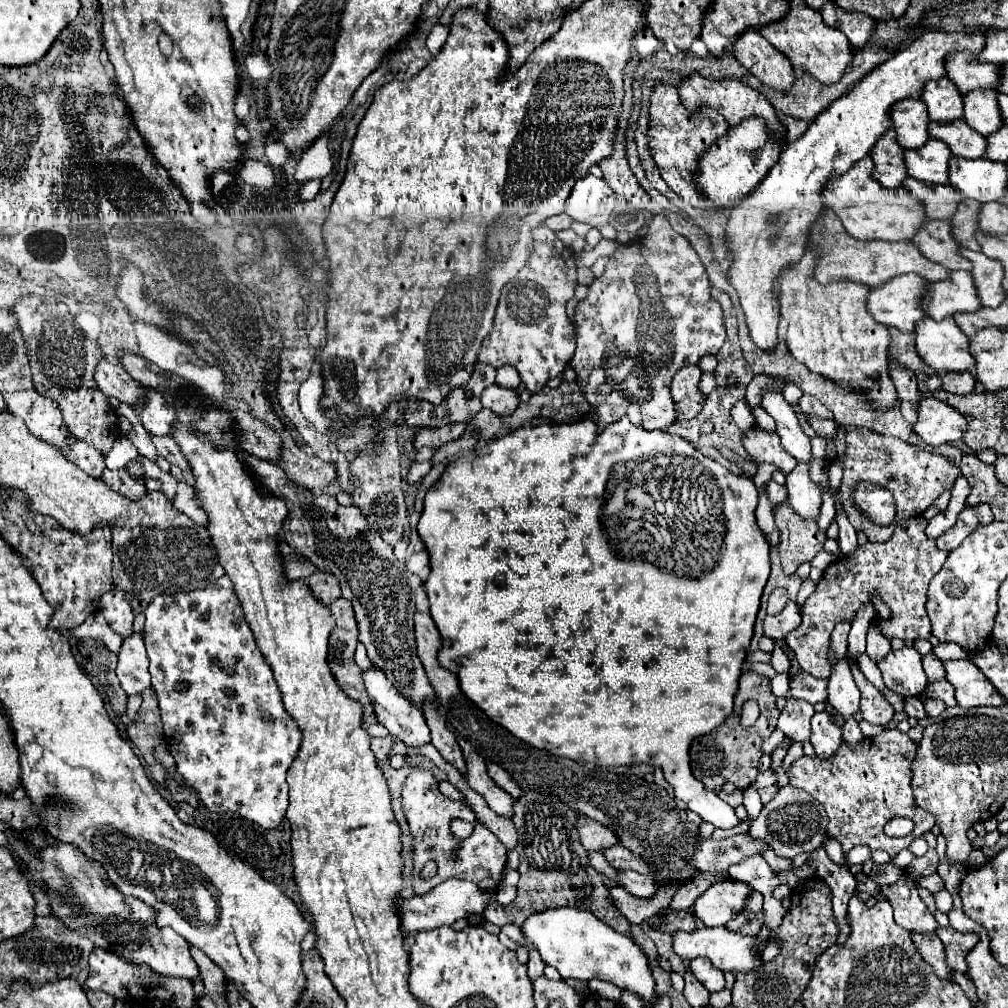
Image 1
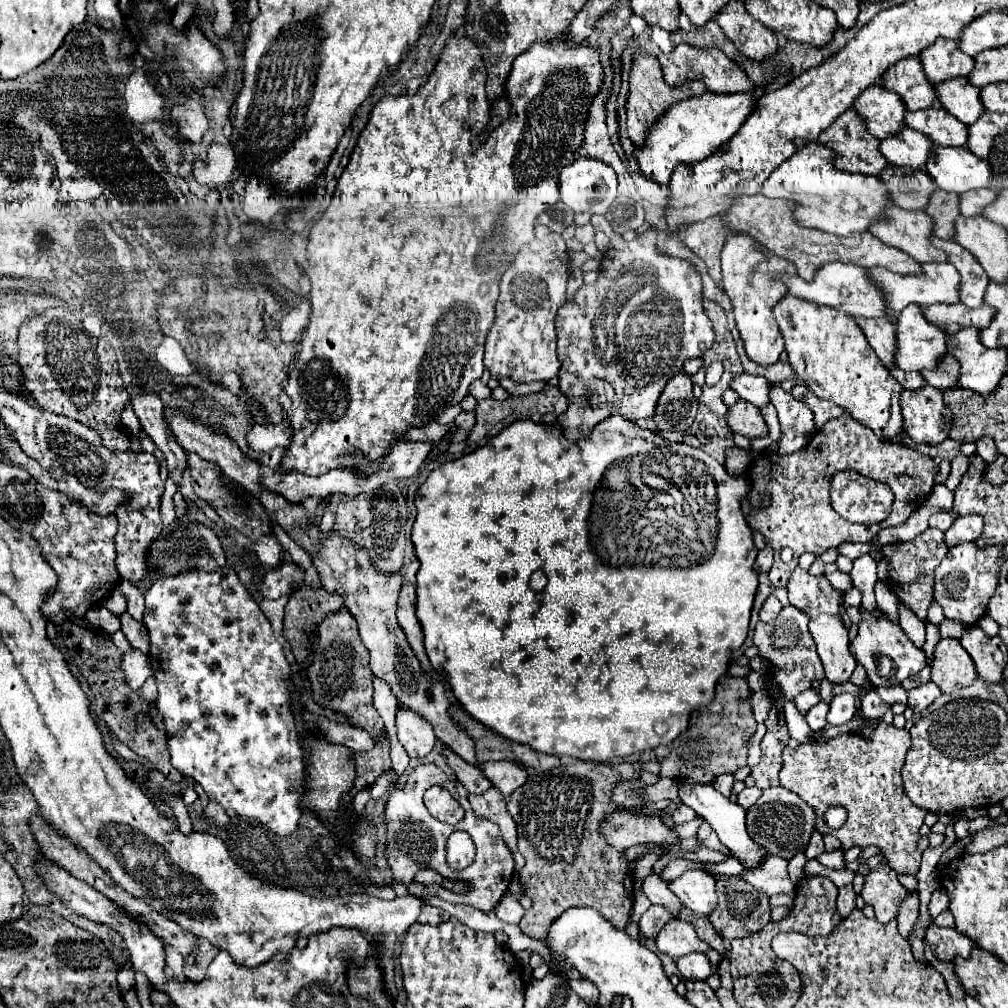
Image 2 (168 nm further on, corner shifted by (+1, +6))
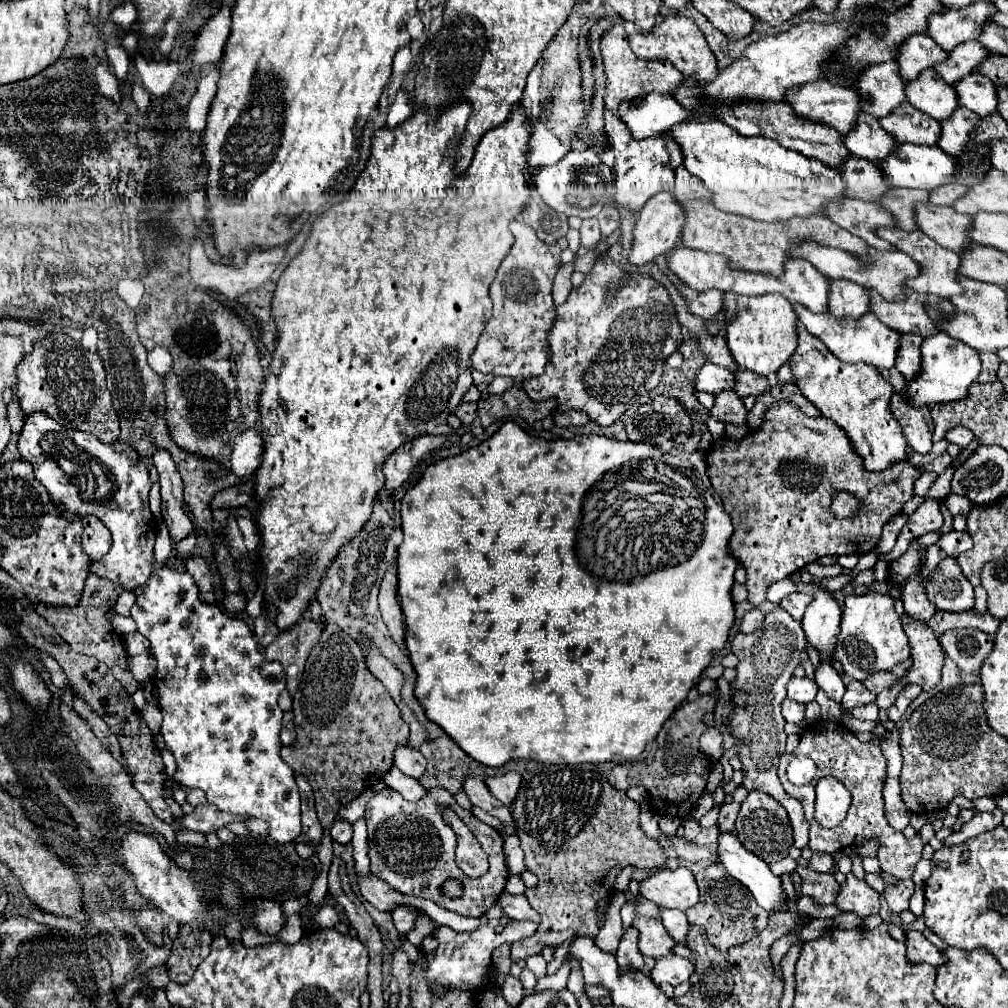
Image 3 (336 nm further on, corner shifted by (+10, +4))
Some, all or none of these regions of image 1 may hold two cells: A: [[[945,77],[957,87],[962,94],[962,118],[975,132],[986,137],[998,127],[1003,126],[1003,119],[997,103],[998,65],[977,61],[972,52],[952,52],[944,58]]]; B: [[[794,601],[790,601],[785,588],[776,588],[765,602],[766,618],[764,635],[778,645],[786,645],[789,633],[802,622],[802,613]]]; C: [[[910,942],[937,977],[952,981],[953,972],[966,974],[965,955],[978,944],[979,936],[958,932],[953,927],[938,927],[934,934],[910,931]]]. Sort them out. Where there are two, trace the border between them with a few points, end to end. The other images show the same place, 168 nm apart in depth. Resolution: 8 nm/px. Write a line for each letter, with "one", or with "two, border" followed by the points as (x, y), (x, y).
A: two, border (995, 90), (988, 86), (981, 86), (967, 90), (962, 95)
B: two, border (789, 601), (779, 613), (766, 615)
C: two, border (935, 933), (943, 946), (945, 964), (952, 972)

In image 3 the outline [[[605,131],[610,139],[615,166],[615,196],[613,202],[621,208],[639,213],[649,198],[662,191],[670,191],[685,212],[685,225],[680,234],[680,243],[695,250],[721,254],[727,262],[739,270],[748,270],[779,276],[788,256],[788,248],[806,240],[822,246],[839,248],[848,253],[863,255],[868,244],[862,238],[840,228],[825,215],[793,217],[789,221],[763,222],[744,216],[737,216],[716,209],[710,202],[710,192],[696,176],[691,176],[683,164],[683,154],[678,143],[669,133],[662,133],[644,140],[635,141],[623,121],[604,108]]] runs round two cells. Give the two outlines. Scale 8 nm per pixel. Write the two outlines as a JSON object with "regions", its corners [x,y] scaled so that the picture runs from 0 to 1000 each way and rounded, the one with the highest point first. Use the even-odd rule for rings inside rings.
{"regions":[[[[602,106],[599,107],[599,123],[608,153],[610,153],[610,165],[607,168],[610,172],[608,200],[625,210],[634,211],[644,196],[653,190],[667,189],[670,169],[678,163],[677,150],[662,131],[630,140],[625,129],[618,124],[618,120],[607,114]]],[[[679,165],[670,169],[669,186],[665,189],[680,210],[680,223],[675,232],[675,241],[689,248],[715,252],[721,260],[733,268],[742,268],[773,274],[782,254],[782,246],[800,238],[812,240],[815,244],[832,246],[841,251],[856,253],[861,242],[855,236],[833,226],[818,213],[787,215],[783,219],[757,220],[738,214],[731,214],[710,207],[704,200],[704,190],[690,175],[686,175]]]]}

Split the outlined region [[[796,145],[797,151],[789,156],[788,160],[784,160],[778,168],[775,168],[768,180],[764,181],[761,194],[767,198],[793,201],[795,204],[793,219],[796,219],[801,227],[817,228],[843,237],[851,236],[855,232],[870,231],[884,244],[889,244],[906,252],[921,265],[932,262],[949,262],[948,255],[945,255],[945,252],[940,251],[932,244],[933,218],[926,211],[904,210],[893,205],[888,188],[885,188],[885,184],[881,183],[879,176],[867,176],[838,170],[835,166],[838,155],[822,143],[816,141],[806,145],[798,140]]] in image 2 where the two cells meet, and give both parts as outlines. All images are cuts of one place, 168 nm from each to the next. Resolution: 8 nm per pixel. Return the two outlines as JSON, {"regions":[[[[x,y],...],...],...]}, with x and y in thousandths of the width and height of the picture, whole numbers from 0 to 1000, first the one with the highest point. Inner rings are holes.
{"regions":[[[[790,141],[791,150],[782,159],[778,159],[772,167],[766,170],[762,179],[756,184],[755,192],[766,197],[783,197],[787,199],[787,217],[790,217],[795,225],[811,226],[812,228],[829,232],[829,234],[841,235],[848,230],[863,229],[863,224],[877,217],[879,208],[886,203],[881,187],[874,182],[872,175],[860,175],[831,169],[828,165],[831,154],[818,146],[813,141],[795,142]]],[[[883,203],[879,208],[877,217],[863,224],[863,231],[871,235],[877,242],[882,242],[887,246],[899,250],[912,262],[917,261],[938,261],[940,259],[940,253],[933,249],[925,242],[926,236],[926,216],[919,209],[897,208],[889,203]]]]}

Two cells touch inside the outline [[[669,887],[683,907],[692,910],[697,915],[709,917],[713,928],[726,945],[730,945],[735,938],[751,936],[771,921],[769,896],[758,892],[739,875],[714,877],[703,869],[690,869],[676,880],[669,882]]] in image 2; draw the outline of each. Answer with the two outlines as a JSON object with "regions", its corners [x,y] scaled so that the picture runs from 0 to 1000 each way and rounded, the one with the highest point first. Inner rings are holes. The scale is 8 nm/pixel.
{"regions":[[[[685,862],[664,875],[664,880],[678,900],[691,908],[704,910],[713,894],[710,874],[710,870],[697,862]]],[[[715,868],[710,870],[710,872],[713,894],[710,903],[706,904],[703,912],[707,921],[710,922],[710,925],[716,930],[720,938],[724,938],[725,934],[729,931],[745,929],[745,927],[756,923],[765,914],[763,889],[752,885],[733,868]]]]}

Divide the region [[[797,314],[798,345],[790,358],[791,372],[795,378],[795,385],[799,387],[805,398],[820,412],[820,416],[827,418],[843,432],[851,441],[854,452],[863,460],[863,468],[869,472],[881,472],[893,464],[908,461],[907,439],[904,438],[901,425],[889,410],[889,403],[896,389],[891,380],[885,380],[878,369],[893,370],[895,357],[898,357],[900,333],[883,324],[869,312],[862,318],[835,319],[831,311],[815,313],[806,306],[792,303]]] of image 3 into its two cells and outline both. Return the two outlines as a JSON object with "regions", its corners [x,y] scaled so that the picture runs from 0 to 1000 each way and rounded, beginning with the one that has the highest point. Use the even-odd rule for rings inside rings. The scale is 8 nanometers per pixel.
{"regions":[[[[786,301],[786,305],[798,326],[818,340],[821,347],[832,357],[840,360],[858,360],[868,366],[886,367],[888,354],[891,354],[893,330],[876,321],[866,310],[856,313],[855,315],[833,317],[825,314],[824,309],[809,311],[791,301]]],[[[791,316],[792,342],[784,355],[789,382],[799,395],[836,429],[844,438],[847,448],[856,456],[862,468],[874,468],[886,460],[901,457],[900,436],[894,422],[882,407],[882,400],[889,386],[884,377],[878,377],[871,366],[858,360],[840,360],[824,350],[818,340],[798,326]]]]}

